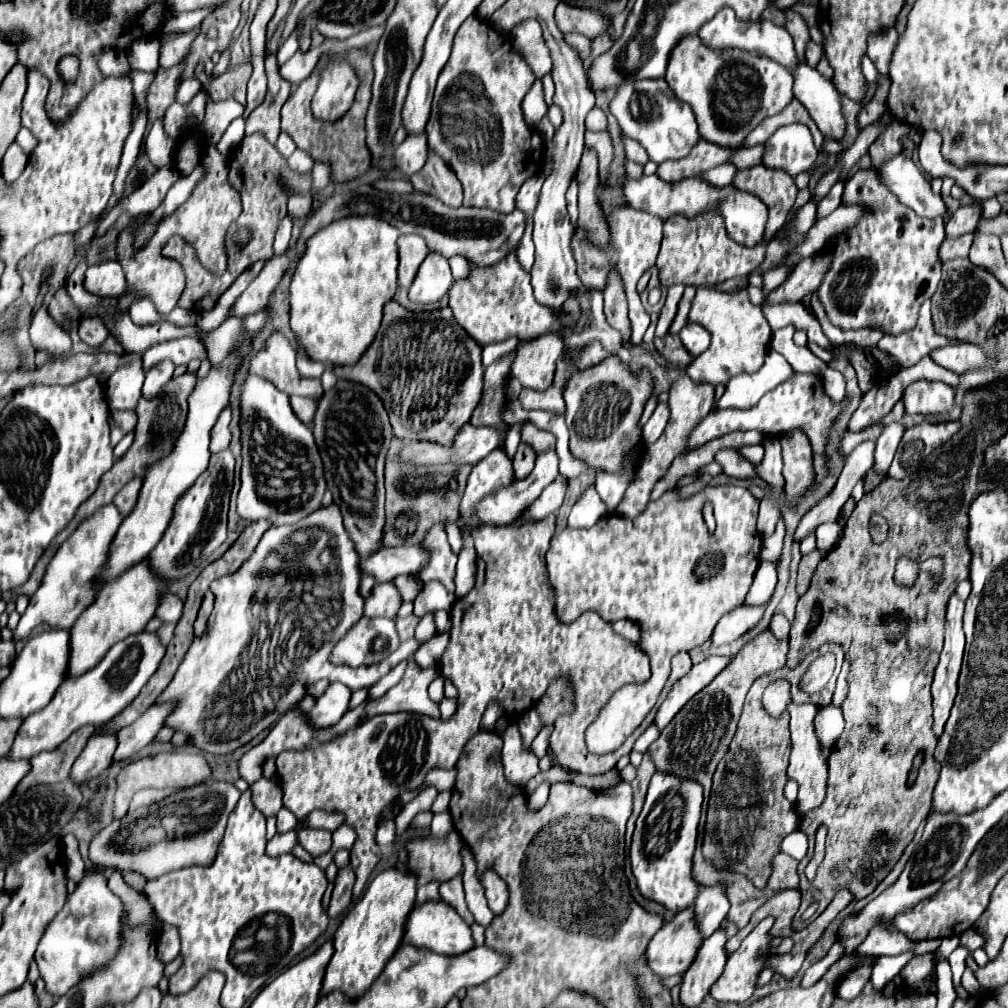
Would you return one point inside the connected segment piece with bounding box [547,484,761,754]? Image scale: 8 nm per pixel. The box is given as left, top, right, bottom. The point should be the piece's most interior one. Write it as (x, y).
(662, 570)

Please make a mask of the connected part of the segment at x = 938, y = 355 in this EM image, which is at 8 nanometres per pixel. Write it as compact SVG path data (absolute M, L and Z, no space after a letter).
M955 344L955 346L943 346L943 348L935 348L931 350L929 358L951 370L951 372L967 372L971 368L981 368L985 366L989 360L985 358L985 352L981 352L979 346L969 346L969 344Z

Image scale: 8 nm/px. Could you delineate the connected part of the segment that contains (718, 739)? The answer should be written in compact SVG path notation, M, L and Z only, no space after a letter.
M775 614L770 628L777 638L771 632L763 632L755 640L747 642L729 662L729 666L725 666L709 686L697 692L673 718L673 722L661 732L661 736L651 744L649 756L653 758L657 770L681 774L681 778L693 778L695 782L701 782L703 788L711 788L715 766L725 756L729 742L735 736L745 694L749 692L751 684L759 676L783 668L787 662L789 642L779 638L789 637L791 625L783 614Z

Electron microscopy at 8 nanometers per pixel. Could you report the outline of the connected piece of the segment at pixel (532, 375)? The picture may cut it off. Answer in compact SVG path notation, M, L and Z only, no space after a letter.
M545 334L531 342L519 342L509 376L517 378L525 388L547 390L553 382L555 362L563 348L559 334Z

